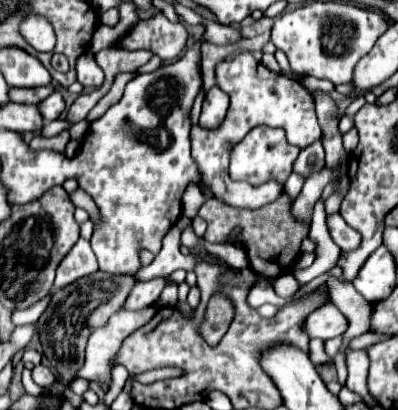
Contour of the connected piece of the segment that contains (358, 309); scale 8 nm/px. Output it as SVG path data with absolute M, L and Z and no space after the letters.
M328 278L326 284L330 286L332 304L336 304L336 308L340 308L344 312L344 316L348 318L348 322L350 322L348 330L342 334L344 340L342 340L342 344L338 348L338 350L344 350L344 354L346 354L350 340L370 330L372 304L366 298L362 298L352 284L338 282L336 278Z

